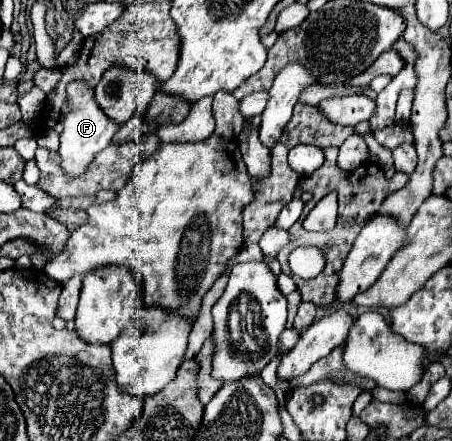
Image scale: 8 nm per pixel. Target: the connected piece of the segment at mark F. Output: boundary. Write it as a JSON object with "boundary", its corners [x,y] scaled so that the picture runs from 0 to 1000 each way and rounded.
{"boundary":[[[159,186],[150,195],[150,236],[155,236],[155,259],[142,268],[137,286],[137,304],[133,304],[133,381],[142,390],[146,404],[168,404],[168,399],[181,399],[195,376],[204,372],[204,363],[212,358],[212,349],[221,340],[230,340],[248,308],[257,304],[257,295],[265,290],[265,281],[248,277],[243,268],[235,268],[212,227],[208,227],[208,213],[195,204],[195,190],[190,186]]]}

